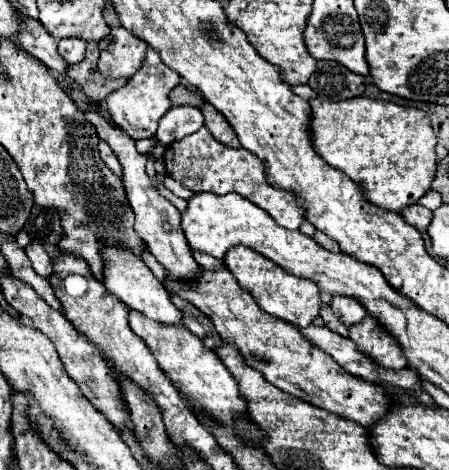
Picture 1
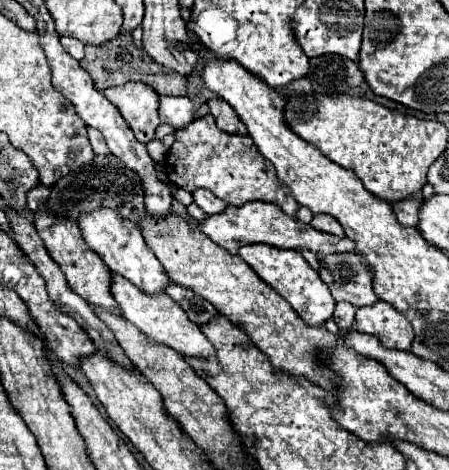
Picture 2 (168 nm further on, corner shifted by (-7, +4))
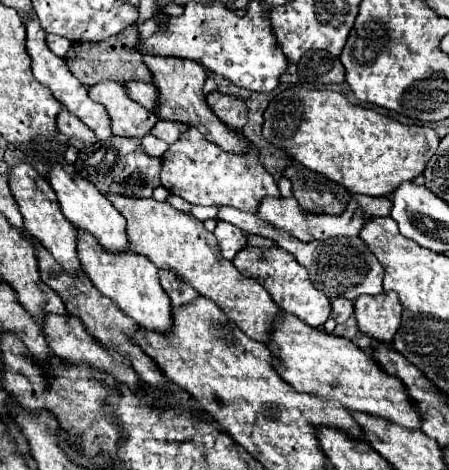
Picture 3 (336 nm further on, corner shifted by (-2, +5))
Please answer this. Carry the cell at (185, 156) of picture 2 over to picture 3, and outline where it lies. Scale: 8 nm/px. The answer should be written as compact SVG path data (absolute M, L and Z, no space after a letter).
M188 126L180 138L164 152L160 180L168 192L202 206L226 204L242 212L256 212L262 198L280 198L278 182L262 166L260 150L256 144L250 144L244 152L226 152L214 142L208 142L206 136L194 126Z

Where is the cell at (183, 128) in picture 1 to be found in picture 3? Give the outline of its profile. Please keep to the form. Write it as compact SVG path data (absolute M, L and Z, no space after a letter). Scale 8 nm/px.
M130 82L130 84L124 84L128 86L130 90L130 98L134 98L136 102L140 102L146 110L152 110L158 106L158 90L152 86L152 84L138 84L138 82Z

